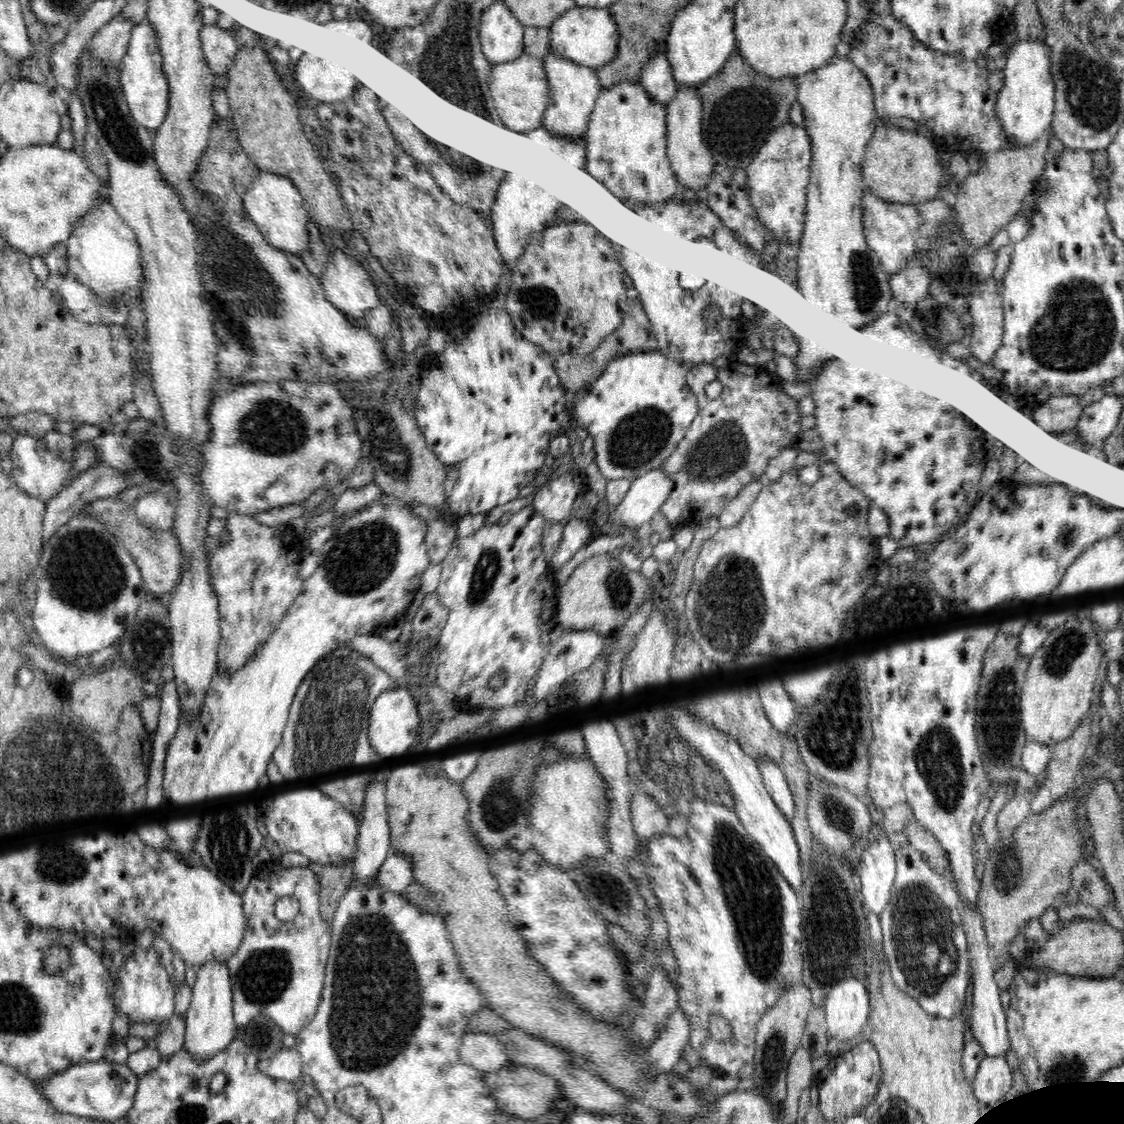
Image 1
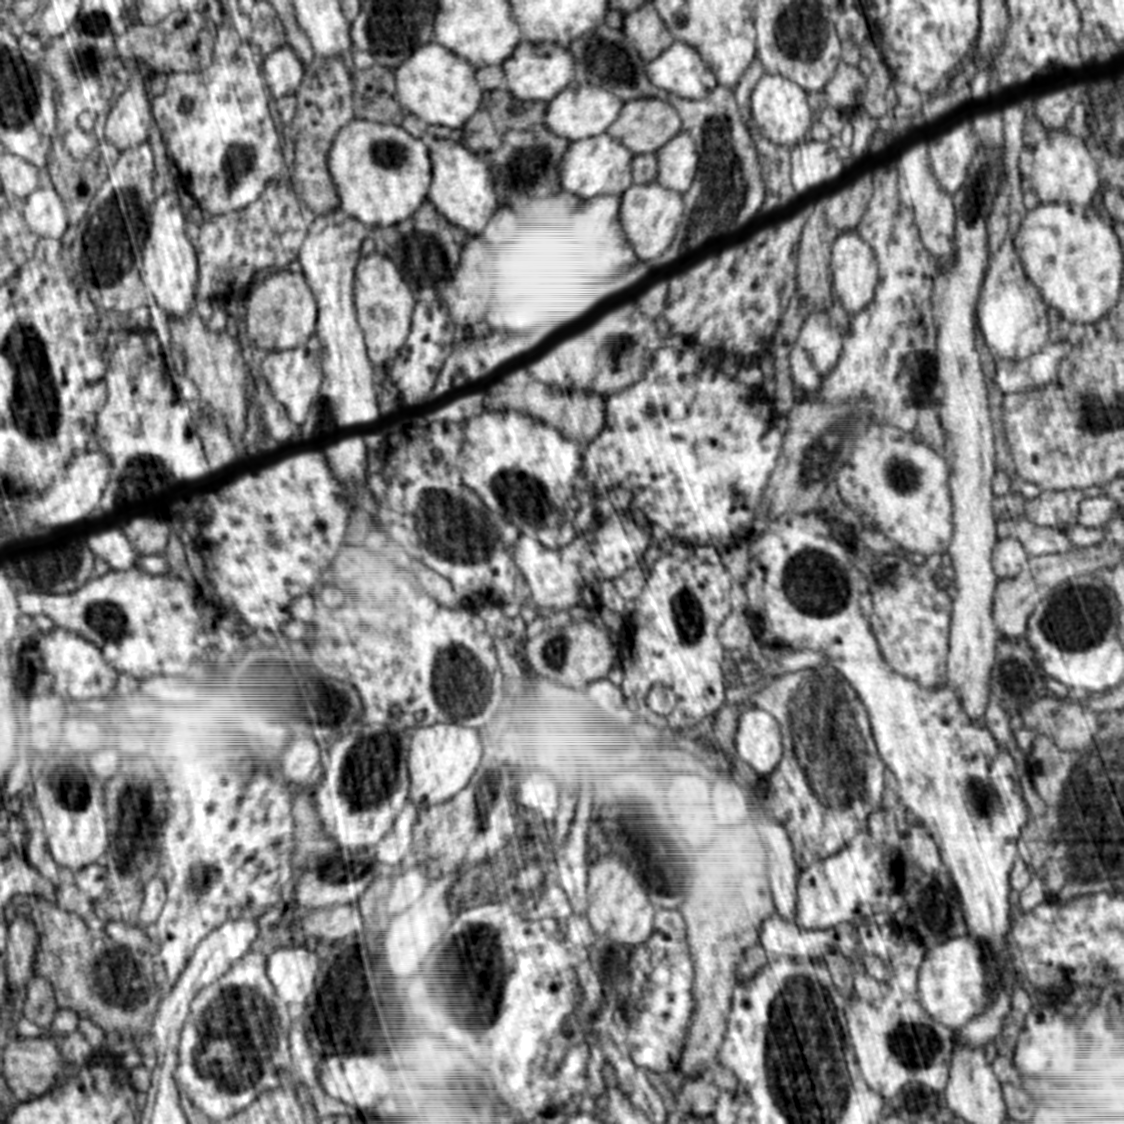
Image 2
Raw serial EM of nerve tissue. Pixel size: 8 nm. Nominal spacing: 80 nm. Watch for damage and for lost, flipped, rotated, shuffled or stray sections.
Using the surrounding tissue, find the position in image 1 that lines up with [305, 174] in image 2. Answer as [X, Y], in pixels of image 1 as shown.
[864, 23]

